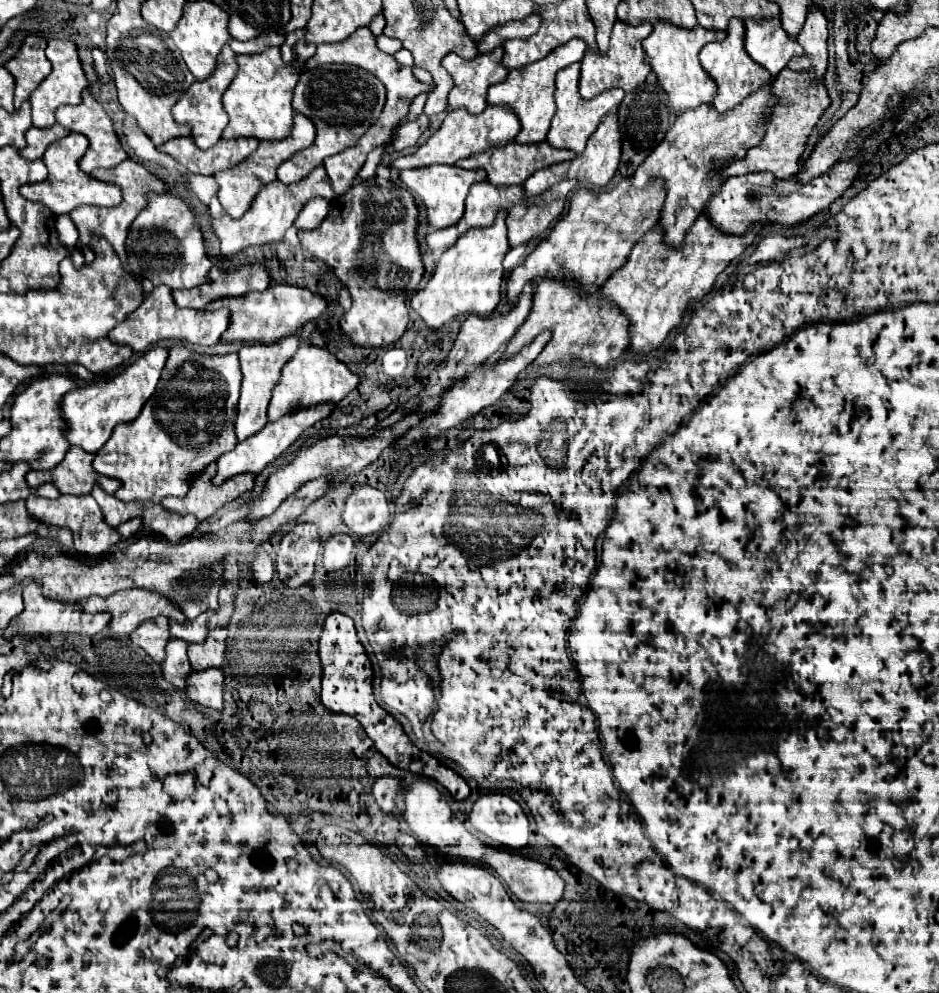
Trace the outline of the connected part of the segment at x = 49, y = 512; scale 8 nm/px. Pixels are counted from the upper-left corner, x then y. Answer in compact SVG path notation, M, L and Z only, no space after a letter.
M29 496L27 498L27 508L29 508L29 514L31 516L37 516L37 520L41 520L43 524L49 524L49 526L59 526L59 528L69 528L73 532L73 540L75 540L75 550L81 554L81 556L101 556L103 552L107 552L113 544L125 540L125 538L131 538L137 534L137 530L141 528L141 520L135 518L135 520L129 520L117 528L109 528L105 522L103 522L103 516L101 516L101 508L97 506L97 502L93 500L93 496L59 496L55 500L47 500L47 498L41 498L41 496Z

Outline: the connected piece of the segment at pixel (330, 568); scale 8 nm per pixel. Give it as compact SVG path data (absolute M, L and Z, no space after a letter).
M337 534L331 536L325 544L325 554L323 554L323 566L327 572L337 572L349 566L351 562L351 550L355 546L355 540L347 534Z

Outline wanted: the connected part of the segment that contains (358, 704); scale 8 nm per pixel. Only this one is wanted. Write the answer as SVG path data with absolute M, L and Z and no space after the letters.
M333 612L327 616L323 624L323 632L319 638L319 656L323 666L323 692L321 700L325 708L333 708L333 712L349 714L349 712L381 712L385 710L375 702L373 694L373 668L371 660L361 646L353 620L341 612Z

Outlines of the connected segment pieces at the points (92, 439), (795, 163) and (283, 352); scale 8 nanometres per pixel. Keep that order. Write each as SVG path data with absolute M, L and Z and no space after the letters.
M155 346L149 352L145 352L139 360L135 360L129 368L125 368L121 374L117 374L113 380L83 384L77 390L67 392L61 398L59 414L65 422L65 438L69 440L69 444L79 446L85 452L97 452L109 440L117 424L135 420L147 398L155 392L165 360L167 348Z
M783 68L775 80L771 94L775 96L775 104L771 108L771 114L765 122L765 136L759 146L749 148L745 158L735 160L723 168L719 168L719 176L741 176L741 174L755 174L755 172L771 172L777 176L777 180L791 178L799 172L799 160L805 150L807 136L811 134L813 126L825 112L825 108L831 104L823 80L815 78L813 74L799 74L789 68Z
M287 336L285 340L279 340L277 344L253 344L253 346L243 346L239 350L241 358L241 372L243 372L243 382L241 382L241 398L237 404L237 420L235 420L235 434L237 440L247 440L255 432L259 432L267 424L267 406L271 400L271 392L281 378L283 366L293 358L293 354L299 348L297 336Z

